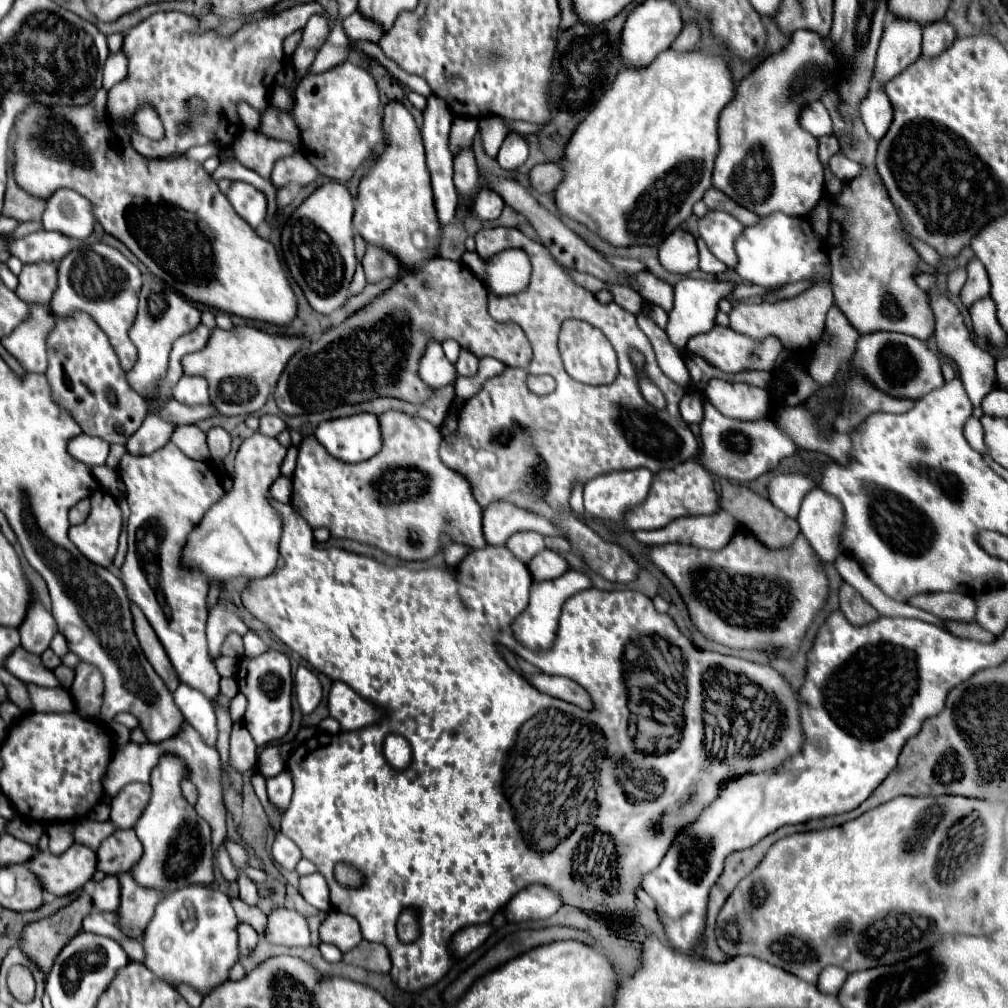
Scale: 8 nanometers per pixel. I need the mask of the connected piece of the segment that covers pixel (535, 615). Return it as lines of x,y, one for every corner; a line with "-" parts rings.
566,571
564,575
560,575
558,579
552,581
534,581
530,587
530,605
526,607
524,615
520,615
514,623
512,623
512,631
514,637
528,649
532,651
546,651
550,649
555,642
558,630
558,620
561,615
561,607
566,599
570,599
572,595
576,595
578,591
584,591
592,587
590,577
586,573
580,571

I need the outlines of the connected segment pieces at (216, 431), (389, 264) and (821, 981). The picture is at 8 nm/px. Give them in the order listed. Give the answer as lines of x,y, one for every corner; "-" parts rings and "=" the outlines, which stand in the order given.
212,427
208,433
208,449
214,461
222,461
230,451
230,435
222,427
=
368,245
366,255
364,255
364,271
368,277
368,283
378,283
384,277
396,277
398,275
398,261
388,255
386,251
=
826,967
818,977
818,989
826,995
836,995
846,979
846,971
842,967

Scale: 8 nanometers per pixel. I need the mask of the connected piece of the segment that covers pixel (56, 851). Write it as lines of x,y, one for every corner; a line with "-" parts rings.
50,823
46,825
50,835
50,851
52,855
62,855
72,843
72,823

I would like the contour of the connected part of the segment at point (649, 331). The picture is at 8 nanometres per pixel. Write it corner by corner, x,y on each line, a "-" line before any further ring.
638,313
638,325
640,329
650,337
652,345
654,345
654,351
656,351
656,357
658,357
658,365
660,369
672,377
678,385
692,385
690,381
690,375
688,375
688,369
684,365
684,359
682,359
682,351
676,351
676,347
672,347
672,343
668,343
668,337
666,337
666,331
660,329
648,315
644,313

